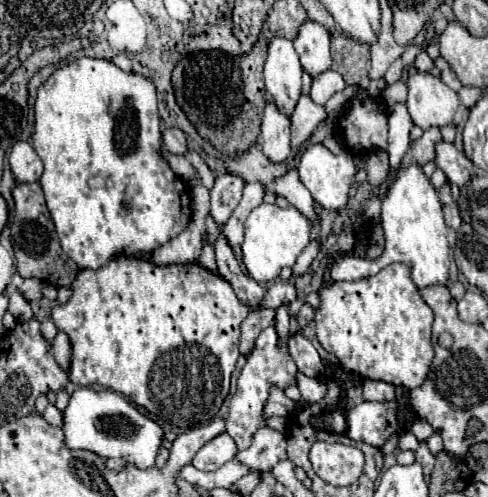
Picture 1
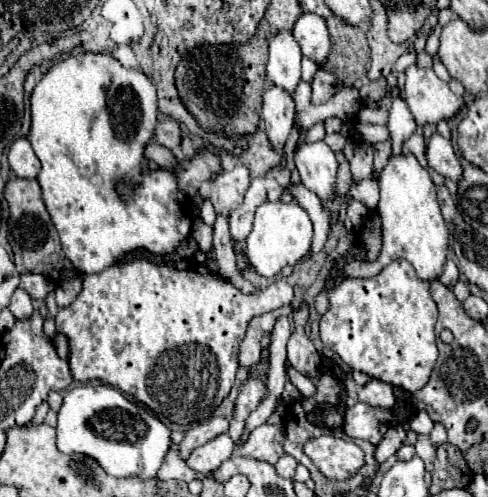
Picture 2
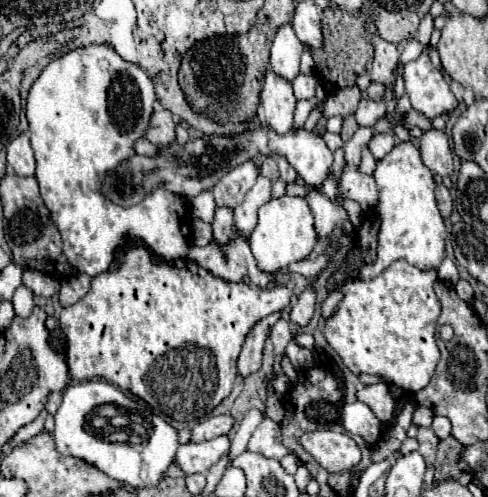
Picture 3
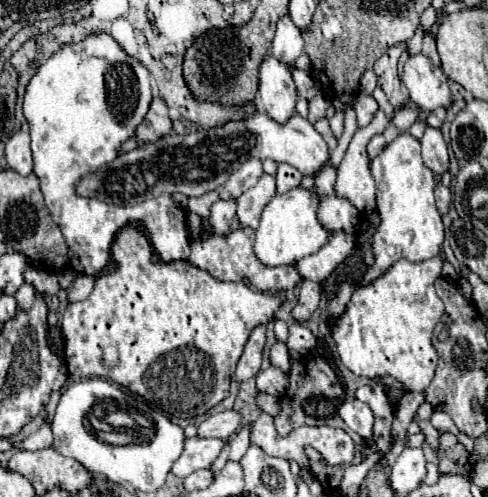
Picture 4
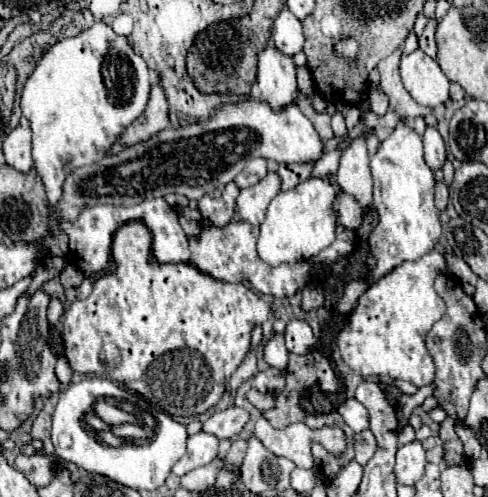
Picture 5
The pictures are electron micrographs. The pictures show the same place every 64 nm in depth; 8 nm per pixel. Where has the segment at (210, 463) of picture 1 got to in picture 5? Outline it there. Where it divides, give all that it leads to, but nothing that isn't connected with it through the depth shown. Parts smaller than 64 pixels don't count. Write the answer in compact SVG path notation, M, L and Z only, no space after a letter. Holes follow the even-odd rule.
M200 430L198 434L188 436L188 450L186 454L174 464L172 472L176 476L184 476L186 472L210 464L218 456L218 438Z

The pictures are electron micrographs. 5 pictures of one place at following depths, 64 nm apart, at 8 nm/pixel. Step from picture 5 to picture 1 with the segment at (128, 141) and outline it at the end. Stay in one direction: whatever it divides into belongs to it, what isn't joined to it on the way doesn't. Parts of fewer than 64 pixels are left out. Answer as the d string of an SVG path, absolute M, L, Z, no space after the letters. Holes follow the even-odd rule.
M162 128L162 144L172 154L186 154L186 136L180 128Z

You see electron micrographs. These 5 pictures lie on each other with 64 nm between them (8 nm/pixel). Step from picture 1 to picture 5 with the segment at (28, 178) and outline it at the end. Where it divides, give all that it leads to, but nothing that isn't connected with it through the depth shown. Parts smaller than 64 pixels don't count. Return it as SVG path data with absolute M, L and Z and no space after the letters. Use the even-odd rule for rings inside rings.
M20 118L20 124L6 134L4 138L4 156L6 162L18 172L28 172L32 168L32 140L30 124L26 118Z

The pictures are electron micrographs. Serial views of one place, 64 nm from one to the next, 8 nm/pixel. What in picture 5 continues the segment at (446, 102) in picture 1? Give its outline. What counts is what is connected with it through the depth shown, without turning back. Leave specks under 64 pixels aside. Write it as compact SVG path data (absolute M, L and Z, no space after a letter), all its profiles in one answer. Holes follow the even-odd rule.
M420 48L400 60L400 78L408 94L422 106L436 108L448 100L450 80L440 66Z

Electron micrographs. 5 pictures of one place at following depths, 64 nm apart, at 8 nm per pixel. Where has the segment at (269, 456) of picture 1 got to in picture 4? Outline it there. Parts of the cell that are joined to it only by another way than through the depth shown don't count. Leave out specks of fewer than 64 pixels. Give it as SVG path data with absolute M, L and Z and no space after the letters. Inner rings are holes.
M262 412L252 428L250 440L270 456L296 460L300 468L308 468L308 456L304 448L298 448L298 442L308 440L308 436L304 436L304 426L294 428L288 436L280 436L272 424L272 416Z

